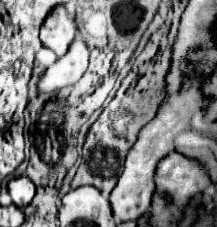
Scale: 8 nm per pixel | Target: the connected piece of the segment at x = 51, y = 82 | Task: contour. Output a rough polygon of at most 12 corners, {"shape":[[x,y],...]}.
{"shape":[[75,39],[69,51],[43,73],[39,91],[53,93],[77,83],[89,49]]}

